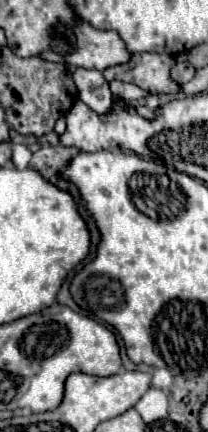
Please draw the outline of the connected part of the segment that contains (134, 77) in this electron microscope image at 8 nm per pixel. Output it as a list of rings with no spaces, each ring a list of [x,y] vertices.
[[[134,54],[128,64],[106,68],[104,78],[136,84],[150,94],[180,94],[180,84],[170,76],[172,68],[172,54]]]

